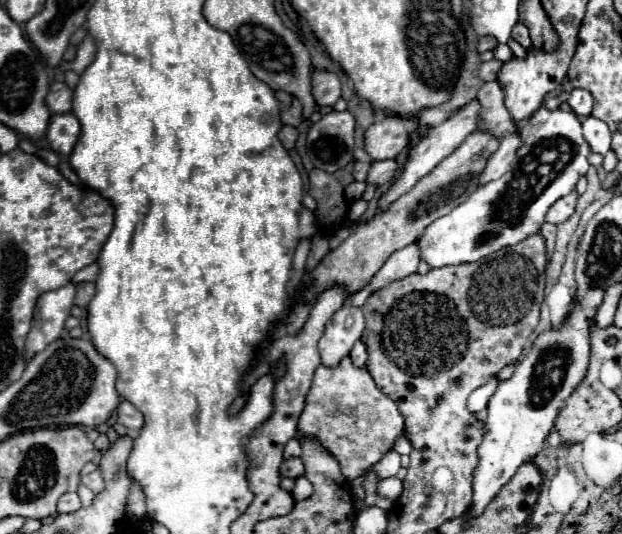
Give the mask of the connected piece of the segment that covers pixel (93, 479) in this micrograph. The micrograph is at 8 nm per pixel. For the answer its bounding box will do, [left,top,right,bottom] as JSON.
[81,471,103,495]

